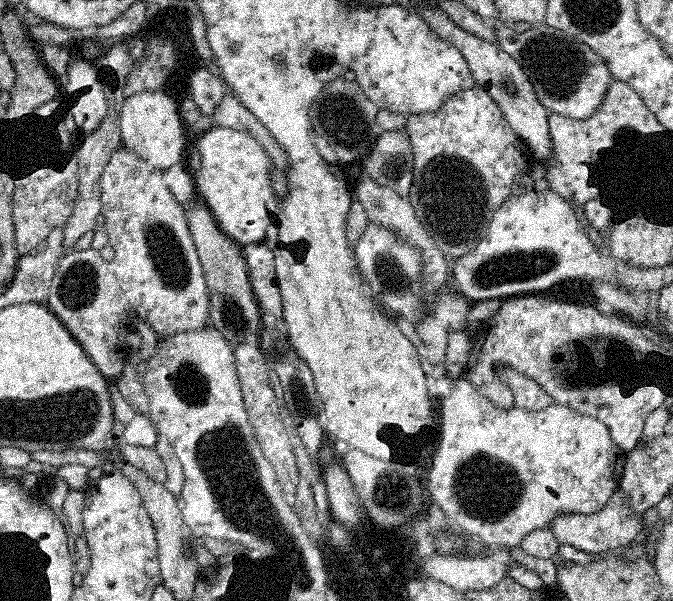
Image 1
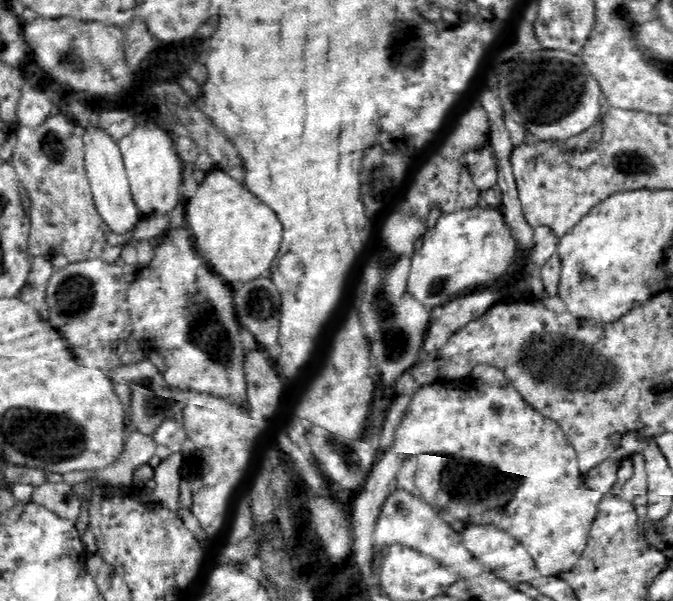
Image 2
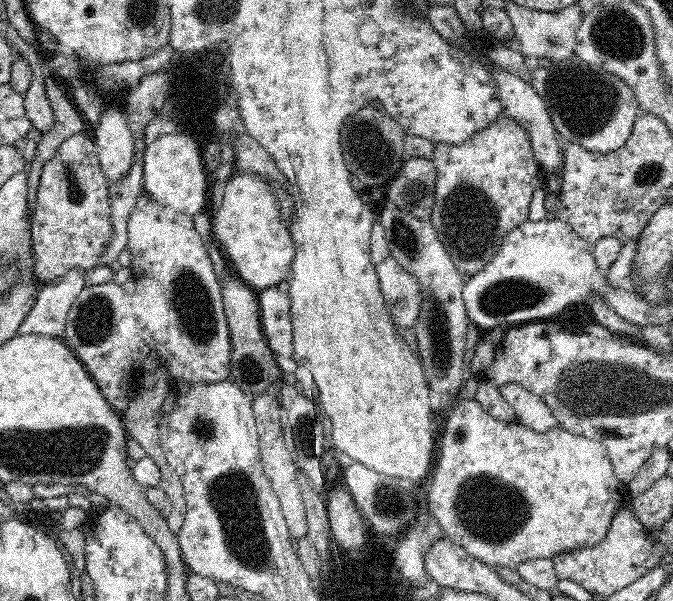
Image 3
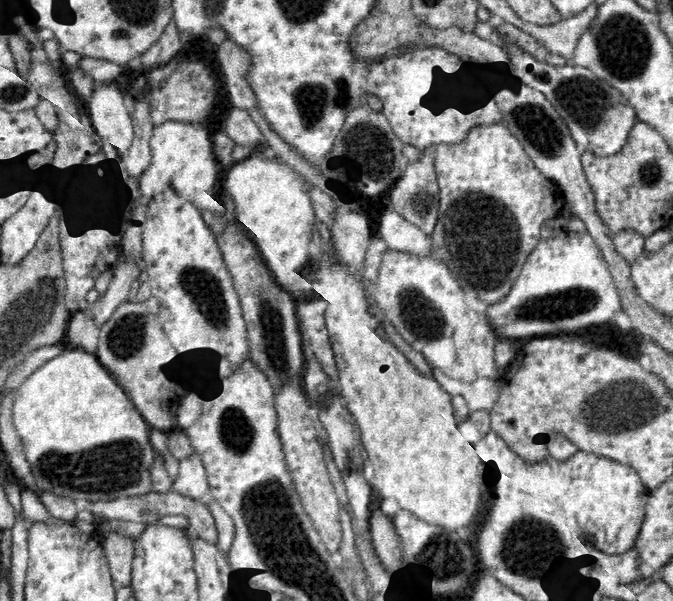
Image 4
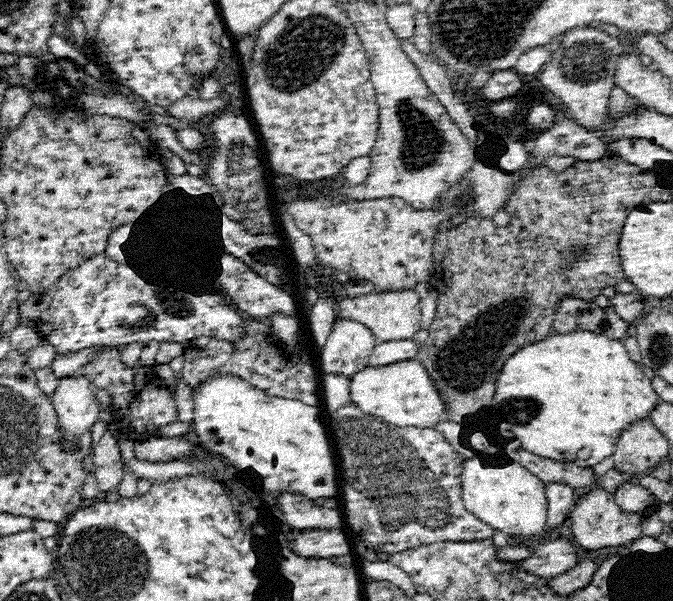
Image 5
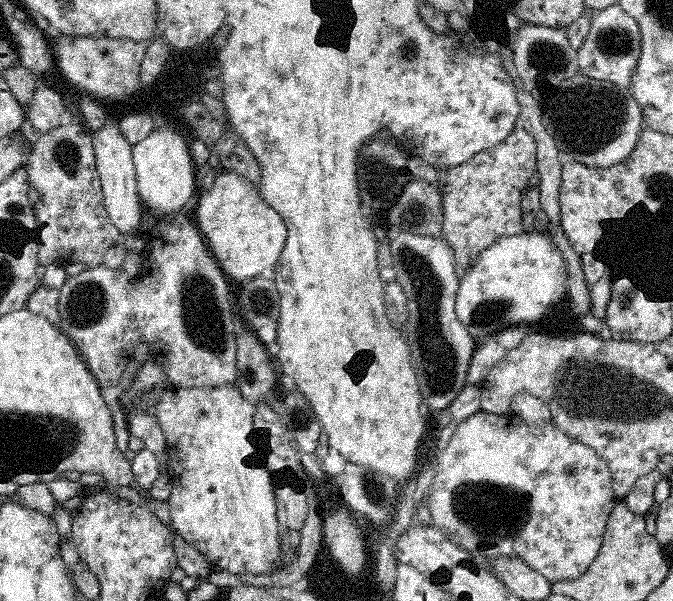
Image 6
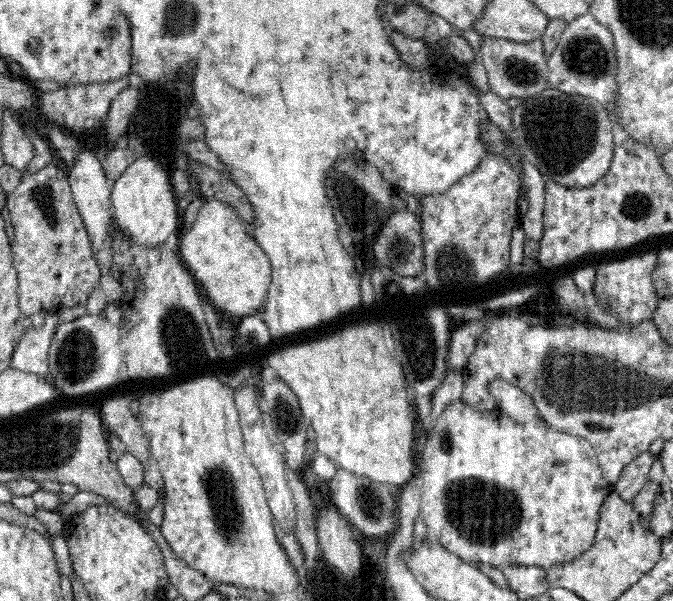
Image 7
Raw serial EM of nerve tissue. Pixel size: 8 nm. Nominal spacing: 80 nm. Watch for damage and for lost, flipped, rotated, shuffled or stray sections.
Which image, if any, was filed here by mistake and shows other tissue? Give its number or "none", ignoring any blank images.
5

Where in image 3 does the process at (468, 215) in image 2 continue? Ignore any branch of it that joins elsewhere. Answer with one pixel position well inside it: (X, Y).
(543, 268)

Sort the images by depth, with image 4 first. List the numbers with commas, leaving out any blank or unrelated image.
4, 1, 3, 7, 6, 2

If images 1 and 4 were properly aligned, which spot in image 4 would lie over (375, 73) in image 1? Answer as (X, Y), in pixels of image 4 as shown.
(403, 110)

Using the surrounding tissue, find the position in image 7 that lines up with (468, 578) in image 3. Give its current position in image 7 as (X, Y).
(465, 591)

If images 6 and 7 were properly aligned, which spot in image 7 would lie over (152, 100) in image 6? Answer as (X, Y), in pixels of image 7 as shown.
(126, 138)

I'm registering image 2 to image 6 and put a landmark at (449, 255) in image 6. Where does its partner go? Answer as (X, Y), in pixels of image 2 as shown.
(409, 228)

